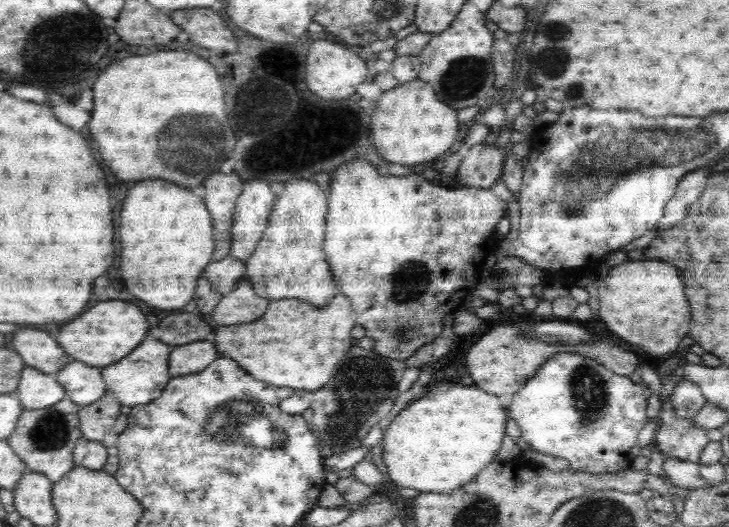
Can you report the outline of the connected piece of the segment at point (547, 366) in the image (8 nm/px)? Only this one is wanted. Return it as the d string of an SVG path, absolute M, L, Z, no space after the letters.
M561 352L553 354L513 394L507 402L510 417L522 431L522 438L536 451L552 454L571 463L573 471L592 473L618 473L635 459L630 449L638 445L638 436L648 422L648 399L643 393L644 384L637 385L629 376L618 376L596 359L580 354Z

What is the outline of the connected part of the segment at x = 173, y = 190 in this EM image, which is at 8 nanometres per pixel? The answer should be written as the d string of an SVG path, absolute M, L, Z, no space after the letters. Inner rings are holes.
M146 180L138 182L126 196L124 210L122 210L122 242L128 250L124 250L122 260L122 278L130 294L136 298L156 306L156 308L182 308L186 306L196 292L196 280L202 276L204 268L212 262L214 254L214 229L212 217L203 199L198 195L184 190L176 184L162 182L162 180Z

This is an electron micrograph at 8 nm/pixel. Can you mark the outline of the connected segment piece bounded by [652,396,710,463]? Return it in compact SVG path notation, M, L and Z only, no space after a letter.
M671 396L659 410L658 428L652 448L662 452L667 458L678 458L698 463L704 448L709 444L708 431L694 427L694 419L680 419L671 403Z

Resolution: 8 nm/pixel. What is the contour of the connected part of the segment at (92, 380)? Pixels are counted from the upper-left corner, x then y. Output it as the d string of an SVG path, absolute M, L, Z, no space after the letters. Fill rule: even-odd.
M71 360L56 372L56 380L66 391L66 398L77 405L86 406L102 398L107 386L102 378L103 367L86 366Z

